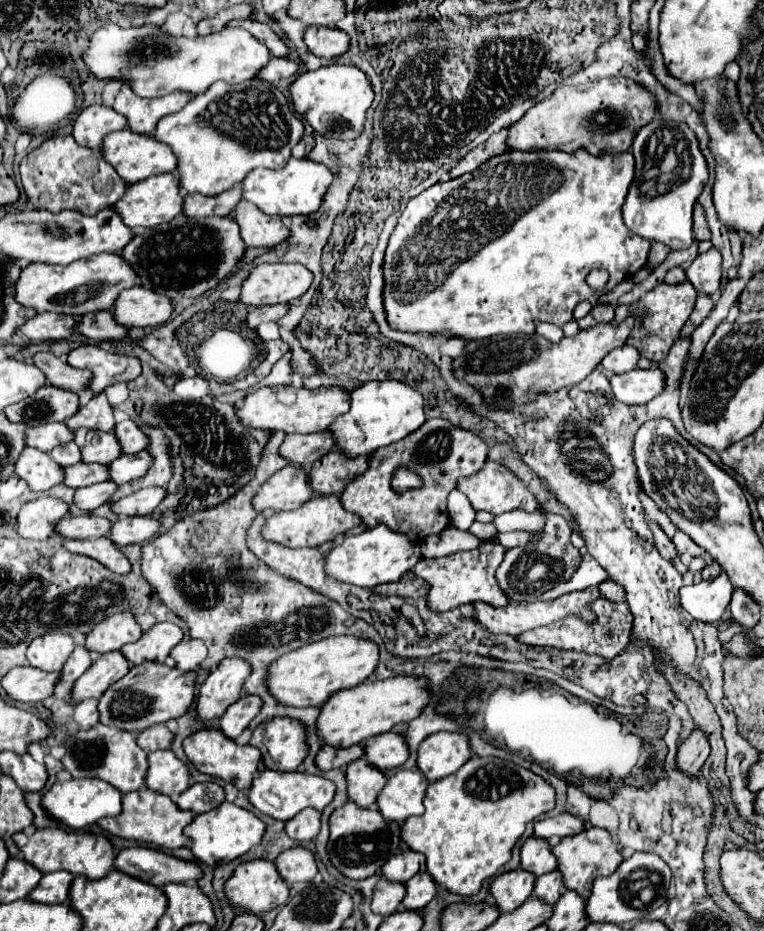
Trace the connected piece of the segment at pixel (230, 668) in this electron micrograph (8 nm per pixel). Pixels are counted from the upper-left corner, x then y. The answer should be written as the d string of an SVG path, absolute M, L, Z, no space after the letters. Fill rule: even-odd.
M225 659L209 673L199 689L197 719L211 721L241 697L241 683L249 677L249 665L241 659Z

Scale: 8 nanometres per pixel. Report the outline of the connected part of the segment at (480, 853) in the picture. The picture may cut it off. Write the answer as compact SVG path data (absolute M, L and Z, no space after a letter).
M473 755L457 773L429 783L423 805L423 815L409 817L401 825L401 839L409 849L425 855L427 873L439 887L457 895L475 895L483 881L493 877L511 859L511 849L525 831L525 825L555 807L555 791L545 779L511 761Z

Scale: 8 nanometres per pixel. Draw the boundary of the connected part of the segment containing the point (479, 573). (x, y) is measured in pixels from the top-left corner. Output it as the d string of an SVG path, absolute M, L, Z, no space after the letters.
M487 541L473 551L457 551L439 559L423 557L411 571L429 583L427 607L433 611L449 611L449 609L461 607L465 603L475 603L475 601L485 601L493 607L505 607L509 599L497 587L497 579L493 579L495 569L501 565L503 555L505 555L505 547Z

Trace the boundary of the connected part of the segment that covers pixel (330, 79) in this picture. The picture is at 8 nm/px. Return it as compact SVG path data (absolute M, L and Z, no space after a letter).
M327 65L315 71L305 71L291 85L289 93L293 99L293 109L307 119L315 133L335 139L353 139L361 133L365 123L365 113L373 101L371 83L365 73L353 65Z

